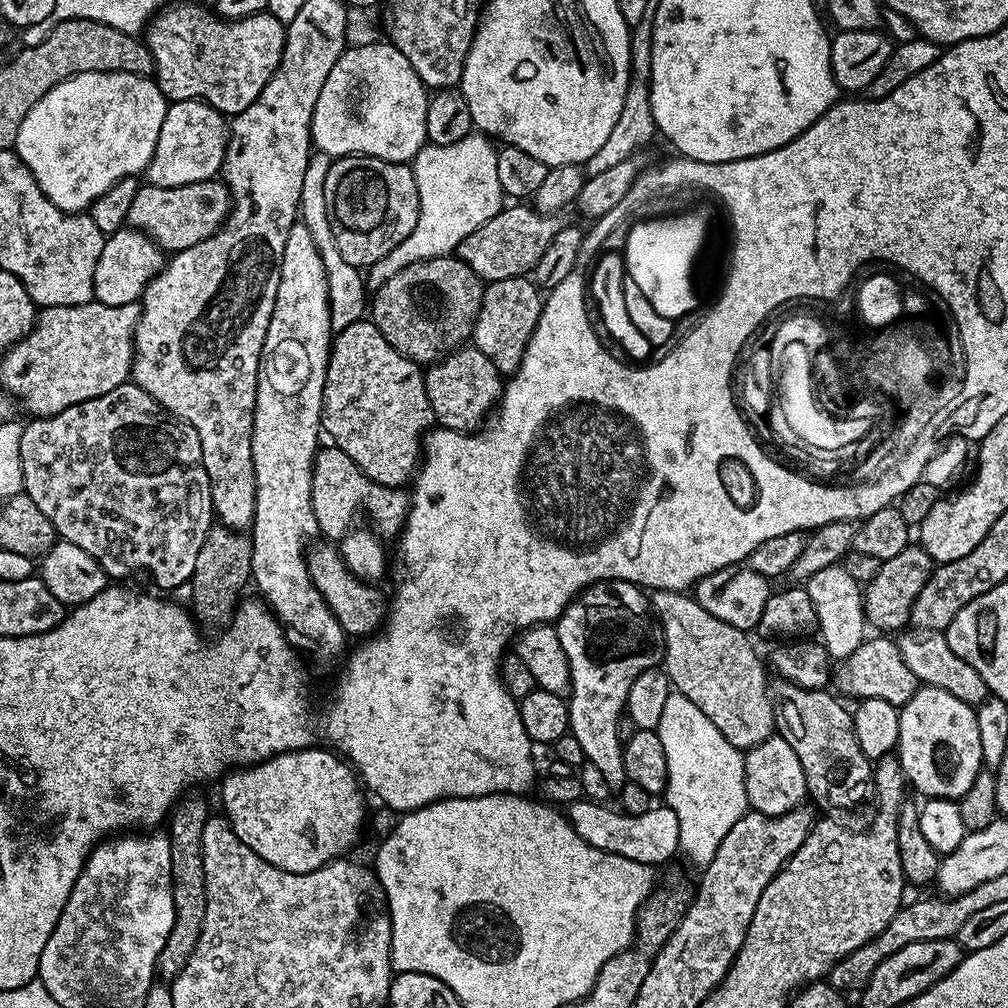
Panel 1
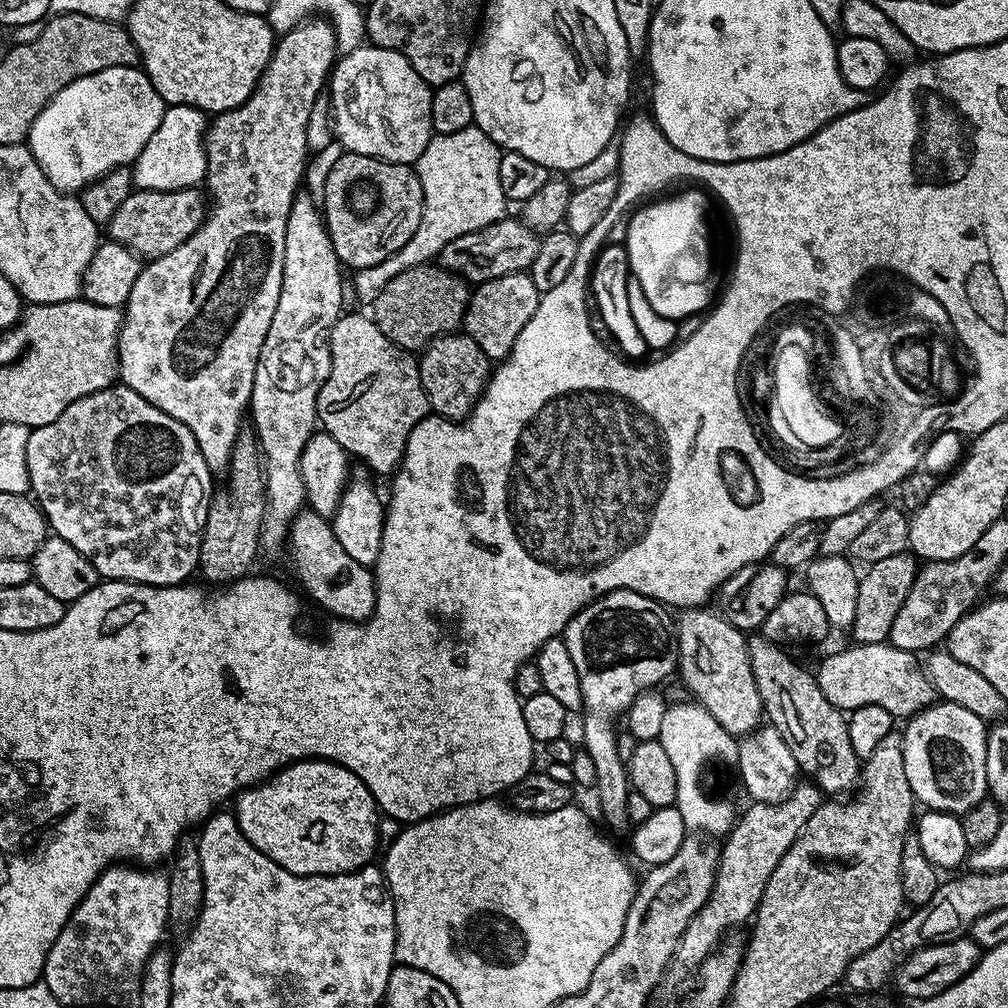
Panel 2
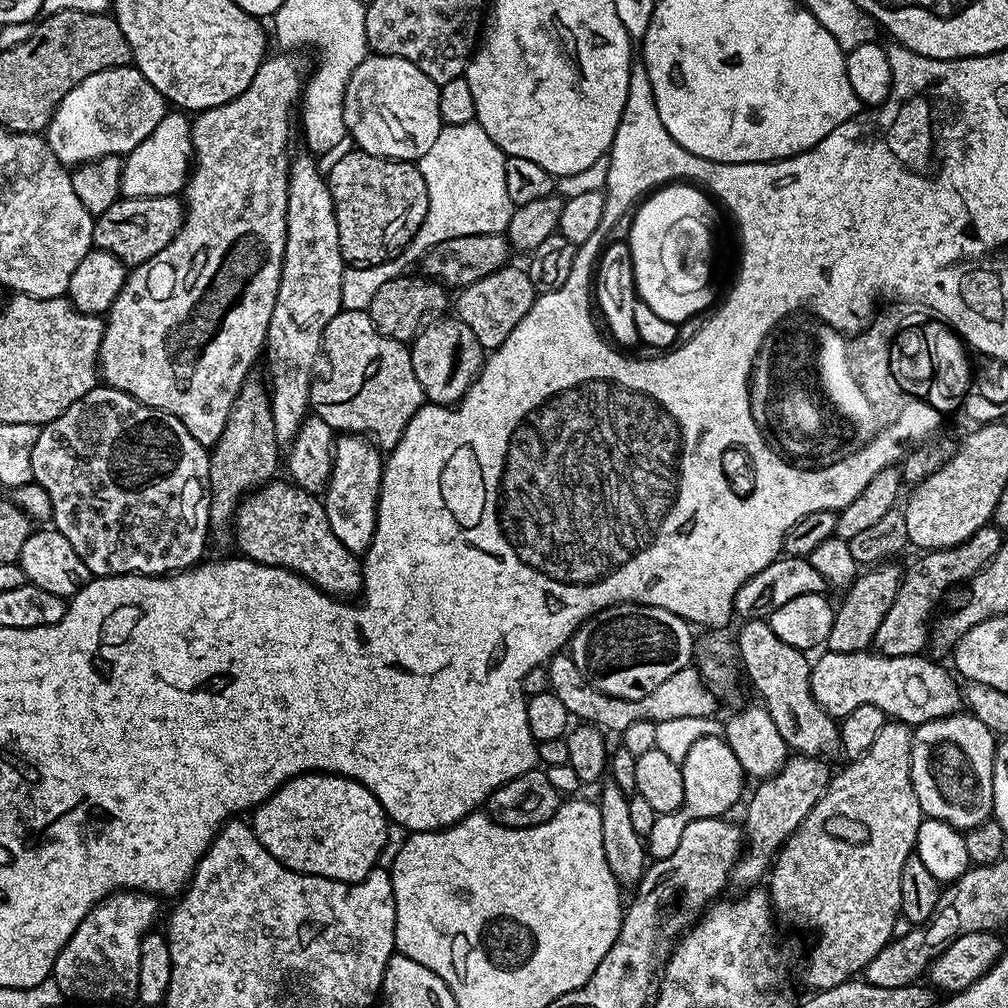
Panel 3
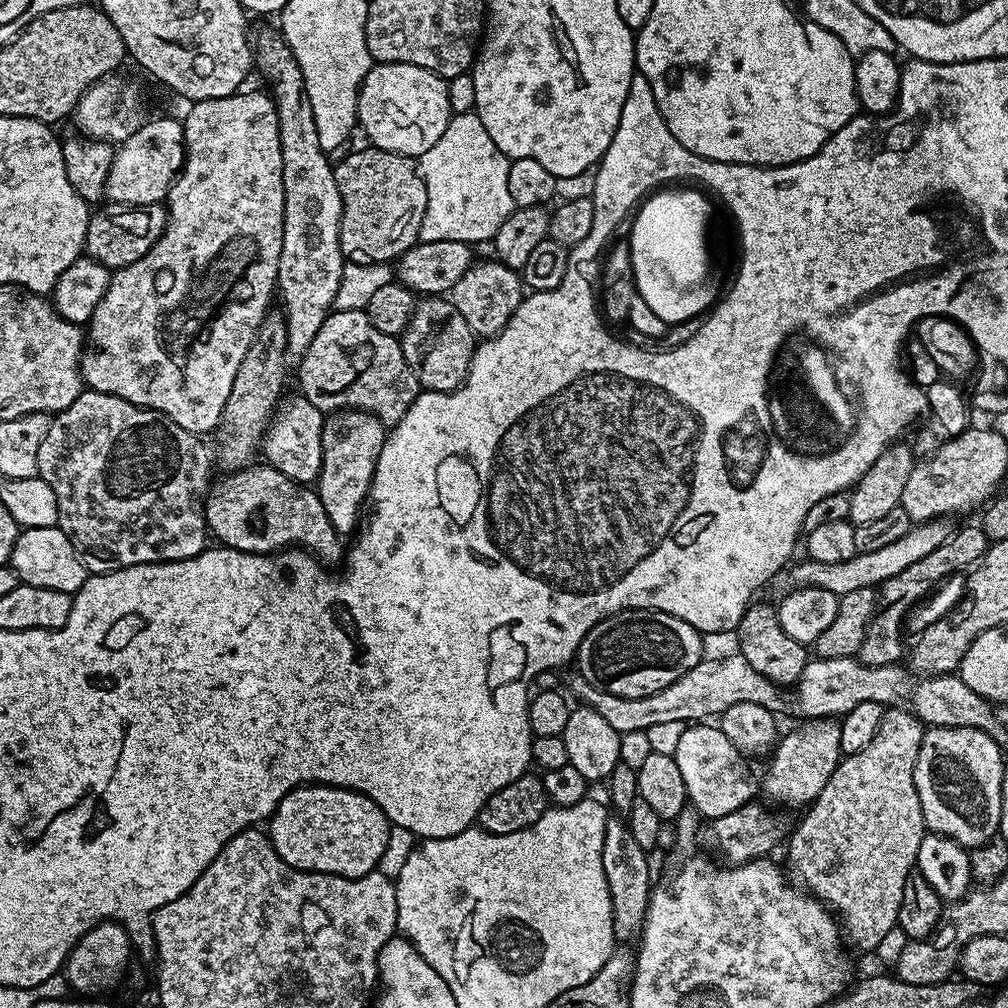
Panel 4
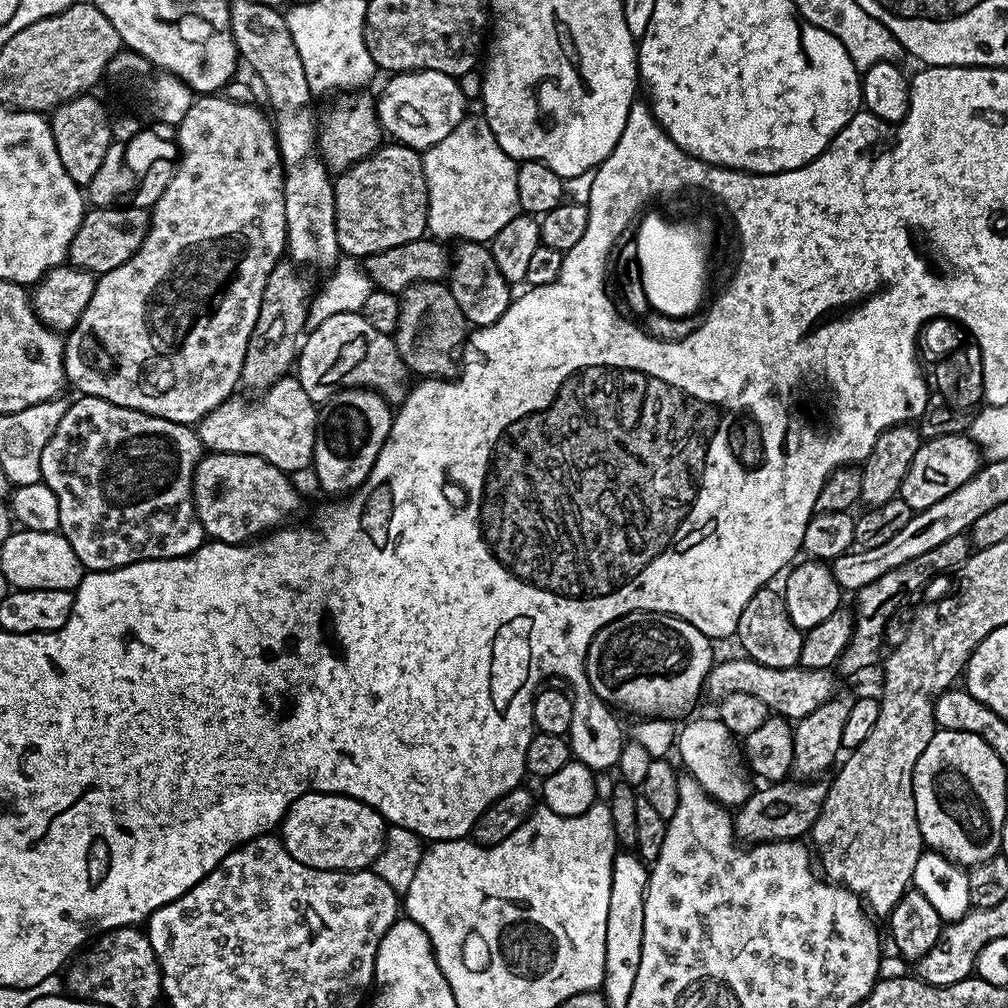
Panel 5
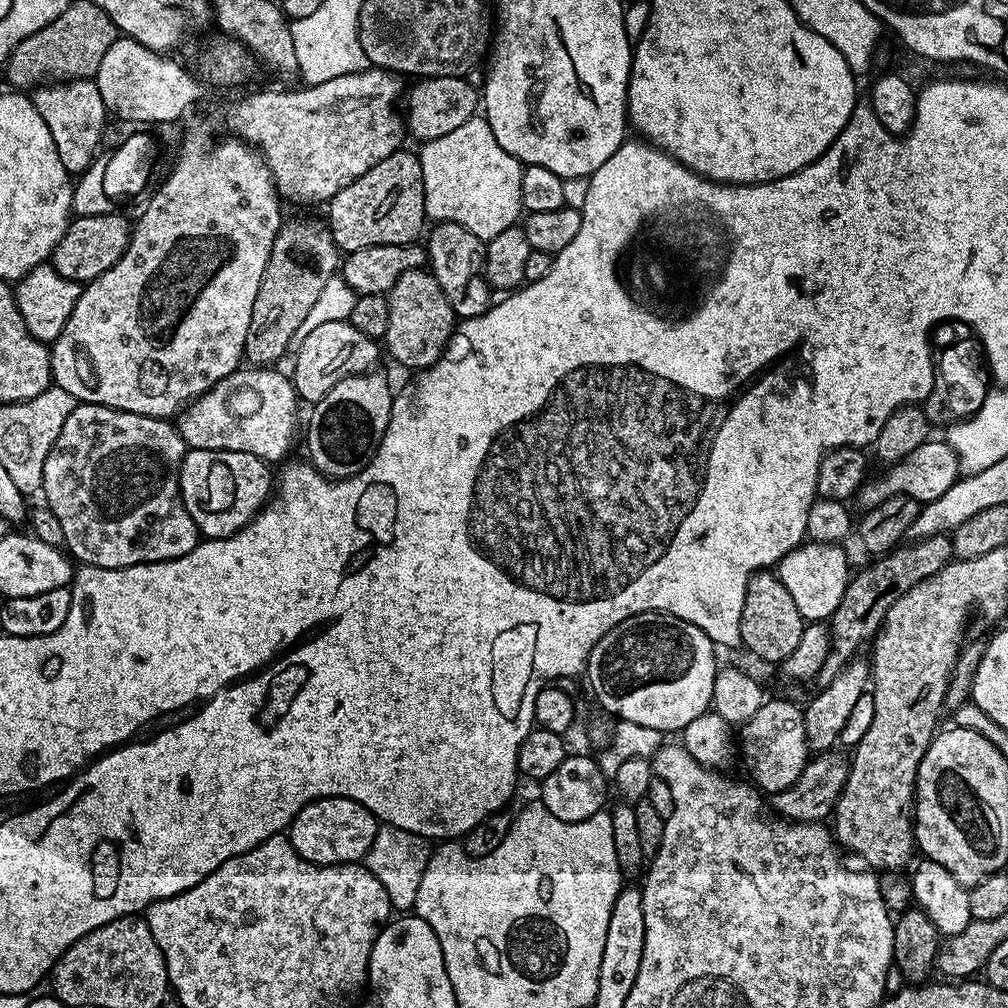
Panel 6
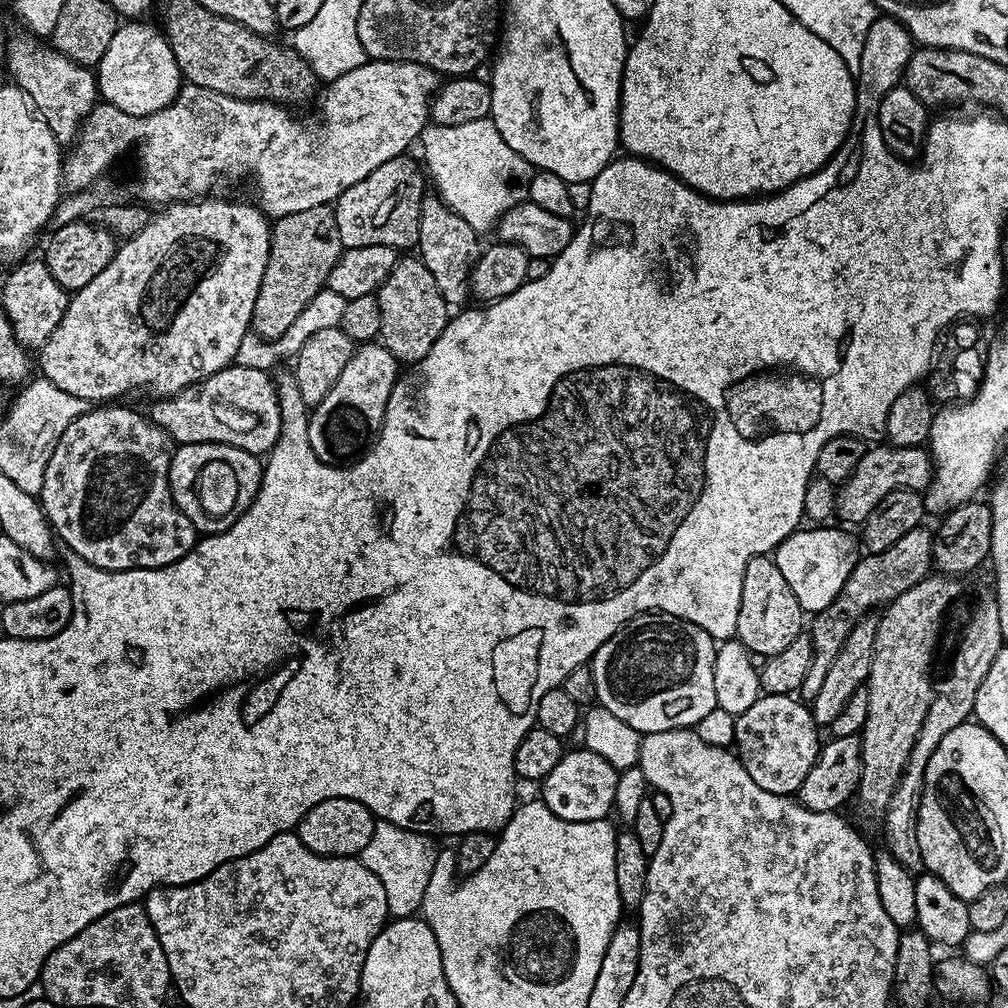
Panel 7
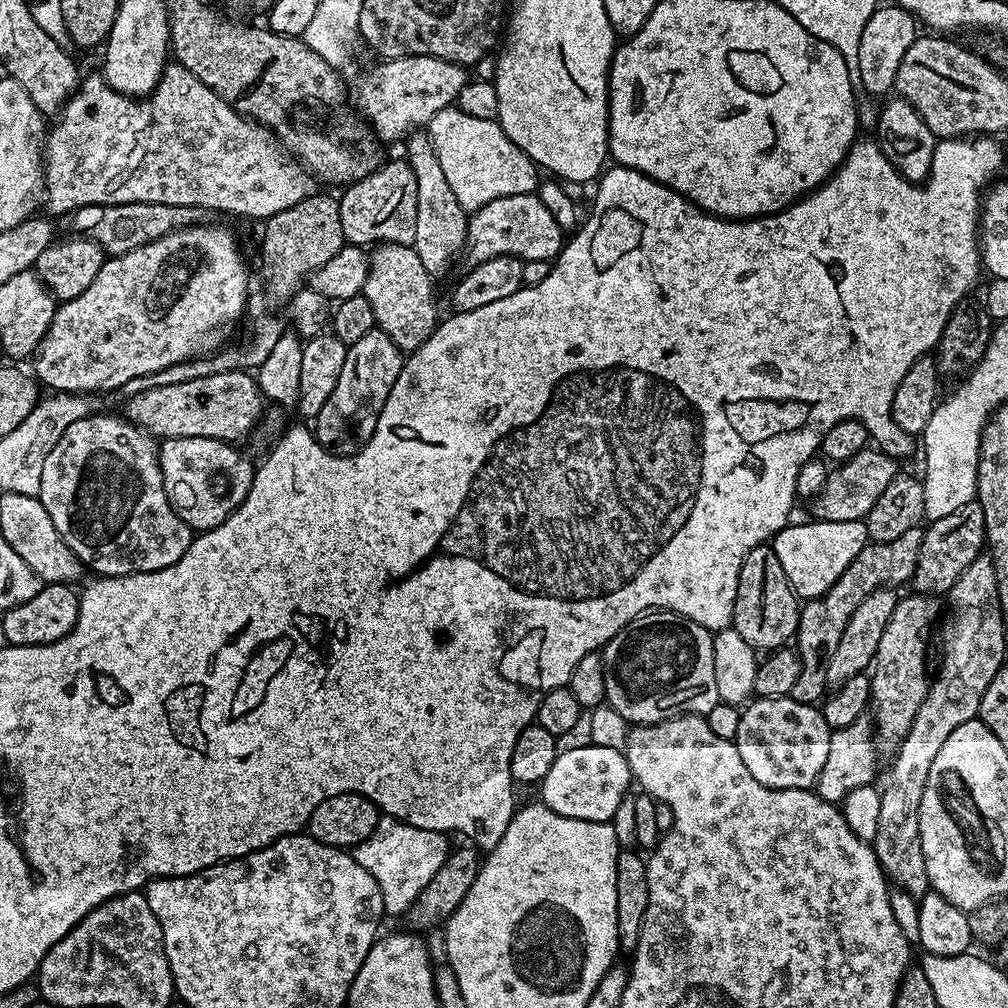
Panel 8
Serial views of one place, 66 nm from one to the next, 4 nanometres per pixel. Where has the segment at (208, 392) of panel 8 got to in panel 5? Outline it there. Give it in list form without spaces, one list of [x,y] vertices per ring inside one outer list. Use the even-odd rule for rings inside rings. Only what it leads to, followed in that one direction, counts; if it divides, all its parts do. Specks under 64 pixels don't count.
[[[295,375],[283,376],[274,382],[267,390],[261,391],[257,400],[247,404],[244,400],[229,398],[203,416],[198,425],[200,443],[208,452],[233,452],[234,454],[250,454],[278,466],[278,470],[289,474],[300,472],[311,465],[314,454],[314,438],[316,437],[316,422],[318,419],[317,405],[302,390]]]

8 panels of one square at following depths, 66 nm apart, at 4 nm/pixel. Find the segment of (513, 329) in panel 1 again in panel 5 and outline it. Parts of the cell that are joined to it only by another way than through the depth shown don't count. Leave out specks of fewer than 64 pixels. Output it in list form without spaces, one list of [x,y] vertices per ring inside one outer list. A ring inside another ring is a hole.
[[[461,241],[455,245],[450,256],[450,267],[446,277],[448,288],[454,294],[454,302],[458,302],[458,310],[468,319],[469,325],[485,328],[512,305],[514,299],[513,285],[502,278],[502,270],[498,270],[498,262],[494,262],[494,254],[487,243],[481,241]]]

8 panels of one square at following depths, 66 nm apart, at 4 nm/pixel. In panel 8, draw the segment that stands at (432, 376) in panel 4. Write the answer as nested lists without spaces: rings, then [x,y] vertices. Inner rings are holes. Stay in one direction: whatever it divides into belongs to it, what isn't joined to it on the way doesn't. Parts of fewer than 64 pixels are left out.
[[[406,244],[377,245],[369,255],[369,266],[362,295],[370,302],[376,328],[400,347],[401,353],[416,351],[436,329],[436,292],[432,289],[433,273],[422,266],[422,258]]]

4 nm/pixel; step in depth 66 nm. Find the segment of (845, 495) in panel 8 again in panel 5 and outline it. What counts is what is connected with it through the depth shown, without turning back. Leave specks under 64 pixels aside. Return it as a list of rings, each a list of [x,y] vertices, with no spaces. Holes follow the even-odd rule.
[[[957,434],[925,439],[920,445],[918,454],[910,466],[908,476],[904,479],[902,499],[917,512],[942,502],[948,494],[954,494],[958,486],[970,482],[970,478],[982,467],[982,453],[972,441],[971,435]]]

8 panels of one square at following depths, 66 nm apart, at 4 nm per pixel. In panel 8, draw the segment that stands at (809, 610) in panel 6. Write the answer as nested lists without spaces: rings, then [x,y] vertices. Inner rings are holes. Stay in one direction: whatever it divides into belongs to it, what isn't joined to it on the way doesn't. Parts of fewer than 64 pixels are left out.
[[[813,519],[811,523],[789,523],[787,528],[777,532],[770,541],[774,554],[778,554],[778,562],[782,562],[782,570],[786,570],[786,578],[790,582],[790,586],[796,591],[797,597],[803,598],[805,601],[826,594],[826,590],[830,590],[830,586],[834,586],[834,582],[838,582],[838,578],[842,578],[844,567],[854,558],[858,558],[860,551],[870,542],[868,525],[864,520],[850,522],[846,526],[848,536],[842,537],[840,544],[836,540],[832,540],[828,544],[832,532],[841,531],[842,526],[838,522]]]

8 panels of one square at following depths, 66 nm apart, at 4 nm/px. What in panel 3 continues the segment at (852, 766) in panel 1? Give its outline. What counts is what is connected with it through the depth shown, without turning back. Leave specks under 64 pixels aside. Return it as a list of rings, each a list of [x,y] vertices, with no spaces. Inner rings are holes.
[[[767,619],[746,620],[739,625],[740,633],[736,636],[736,648],[740,651],[740,660],[744,663],[744,672],[748,675],[750,683],[756,687],[761,696],[763,707],[767,708],[770,718],[774,718],[774,726],[778,726],[778,734],[787,742],[793,753],[801,756],[815,756],[829,758],[840,752],[840,726],[839,723],[826,710],[818,706],[814,694],[810,690],[810,674],[812,664],[805,653],[799,652],[794,646],[782,642],[774,630],[770,630]]]

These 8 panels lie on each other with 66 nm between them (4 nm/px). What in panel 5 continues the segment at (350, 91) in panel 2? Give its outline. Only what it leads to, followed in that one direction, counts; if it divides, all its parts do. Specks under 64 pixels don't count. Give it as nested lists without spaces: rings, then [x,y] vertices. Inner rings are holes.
[[[438,70],[397,72],[387,77],[388,85],[378,95],[378,119],[380,127],[393,141],[407,148],[427,150],[433,148],[469,111],[470,100],[460,89],[460,81]]]

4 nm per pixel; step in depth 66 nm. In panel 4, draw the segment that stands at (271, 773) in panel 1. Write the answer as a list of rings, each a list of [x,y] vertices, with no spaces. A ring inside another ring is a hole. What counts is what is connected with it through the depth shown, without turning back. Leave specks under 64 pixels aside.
[[[301,784],[299,788],[291,788],[278,802],[270,819],[267,821],[266,835],[274,846],[278,858],[291,868],[297,868],[309,874],[321,876],[345,876],[357,880],[377,871],[382,854],[386,850],[386,842],[390,831],[388,815],[361,792],[349,788],[331,788],[329,784]]]

